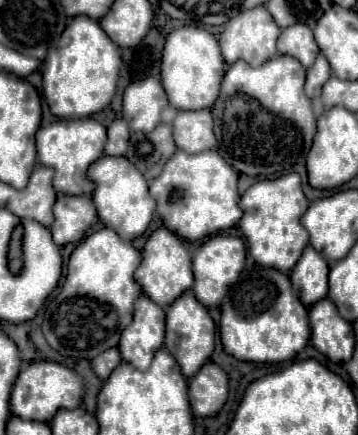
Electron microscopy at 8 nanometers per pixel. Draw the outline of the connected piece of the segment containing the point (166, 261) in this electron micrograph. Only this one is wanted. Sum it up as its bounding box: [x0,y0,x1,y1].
[135,227,193,307]

